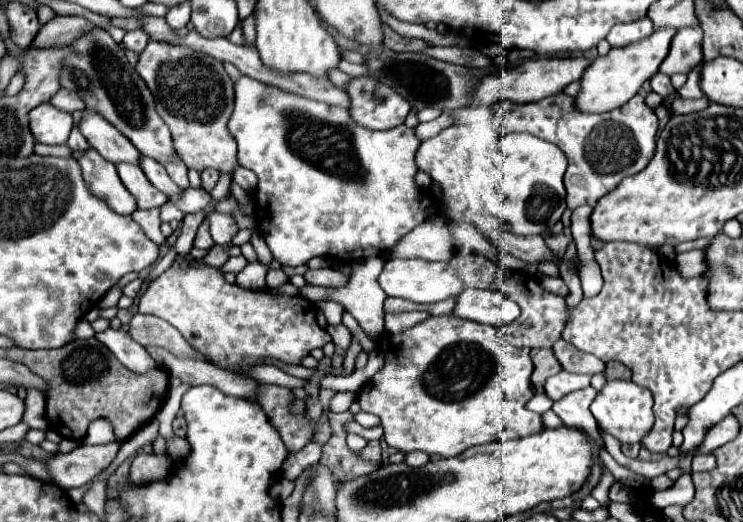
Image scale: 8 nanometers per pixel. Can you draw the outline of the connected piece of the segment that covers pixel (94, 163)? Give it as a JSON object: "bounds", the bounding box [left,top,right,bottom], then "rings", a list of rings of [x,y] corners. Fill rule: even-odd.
{"bounds":[78,148,138,216],"rings":[[[94,148],[86,150],[78,158],[78,162],[82,166],[82,176],[88,182],[90,192],[96,194],[98,198],[102,198],[104,202],[108,202],[108,206],[114,212],[118,212],[122,216],[130,216],[138,208],[134,196],[118,180],[116,166],[112,162],[104,160]]]}

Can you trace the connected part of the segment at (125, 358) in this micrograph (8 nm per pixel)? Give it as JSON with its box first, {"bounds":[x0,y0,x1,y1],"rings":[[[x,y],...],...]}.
{"bounds":[96,330,156,374],"rings":[[[106,330],[96,334],[96,338],[132,372],[136,374],[146,374],[148,370],[156,368],[156,362],[150,358],[144,346],[136,344],[128,332],[124,330]]]}

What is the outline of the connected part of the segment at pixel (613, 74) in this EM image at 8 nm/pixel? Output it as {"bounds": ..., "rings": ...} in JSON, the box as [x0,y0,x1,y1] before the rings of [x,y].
{"bounds":[574,28,674,112],"rings":[[[662,28],[652,32],[648,40],[640,40],[640,44],[610,48],[606,56],[596,56],[580,78],[580,92],[574,98],[574,108],[580,112],[608,112],[636,96],[640,86],[658,72],[658,66],[668,54],[674,32],[674,28]]]}

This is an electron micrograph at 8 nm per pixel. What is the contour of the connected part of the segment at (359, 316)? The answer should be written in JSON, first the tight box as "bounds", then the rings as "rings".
{"bounds":[300,258,386,338],"rings":[[[382,258],[356,260],[356,262],[352,262],[352,276],[350,276],[346,286],[342,286],[342,288],[320,288],[320,286],[310,286],[308,284],[300,290],[300,294],[310,302],[324,300],[324,298],[340,302],[358,320],[360,328],[366,332],[368,338],[378,338],[384,332],[384,308],[382,308],[382,304],[386,300],[386,292],[378,284],[378,276],[382,272],[382,266],[384,266]]]}

